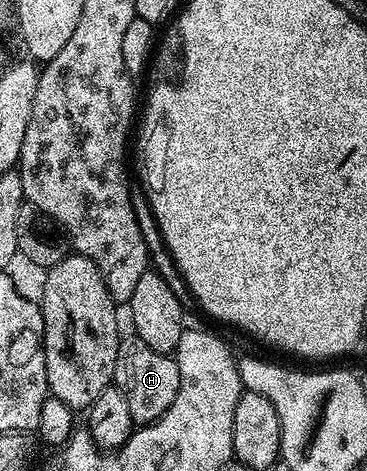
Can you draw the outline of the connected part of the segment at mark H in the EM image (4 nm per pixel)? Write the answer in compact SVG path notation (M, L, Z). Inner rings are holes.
M134 335L124 336L117 347L117 363L115 364L115 380L113 384L125 395L125 404L129 407L129 415L136 427L151 425L177 399L177 391L181 383L181 371L177 367L174 356L169 353L153 351Z

